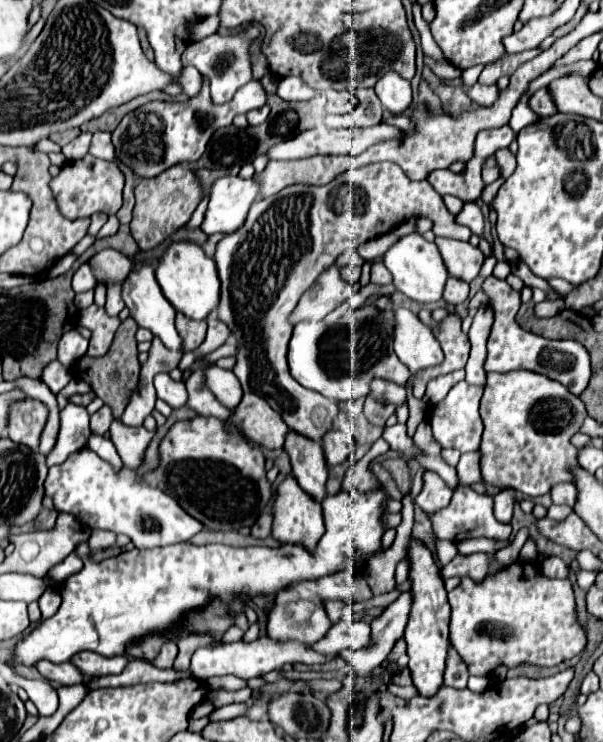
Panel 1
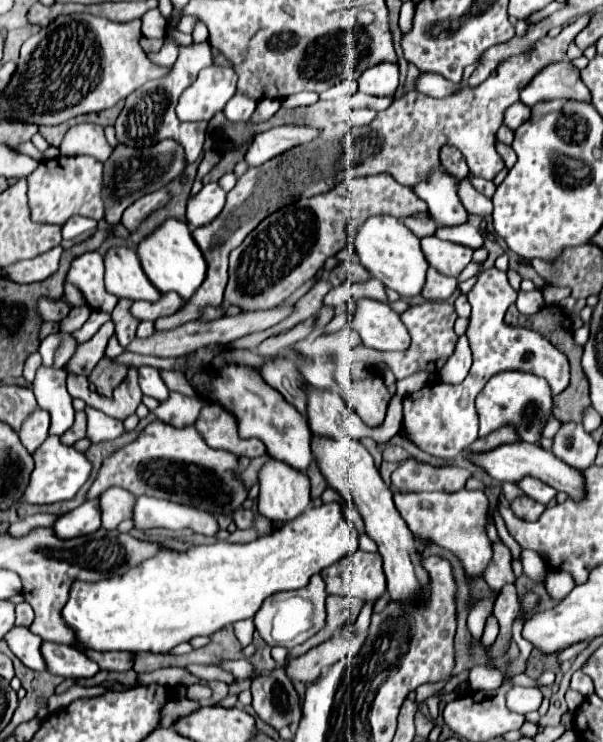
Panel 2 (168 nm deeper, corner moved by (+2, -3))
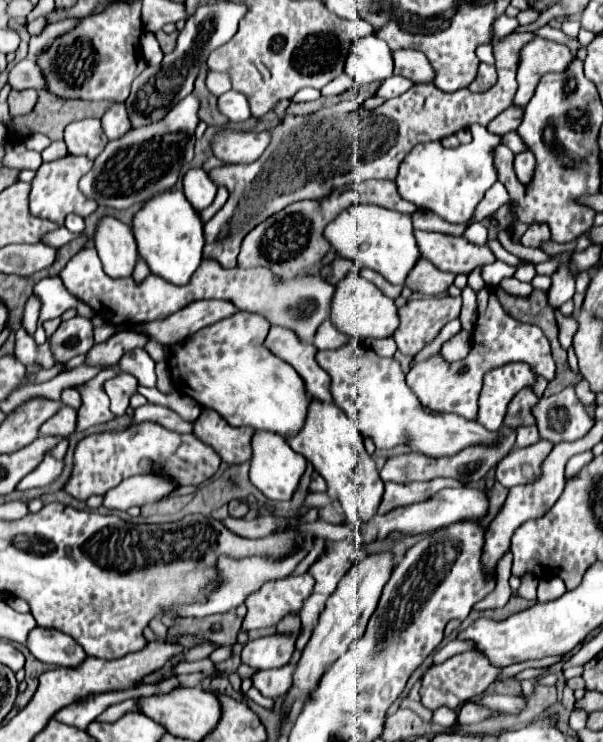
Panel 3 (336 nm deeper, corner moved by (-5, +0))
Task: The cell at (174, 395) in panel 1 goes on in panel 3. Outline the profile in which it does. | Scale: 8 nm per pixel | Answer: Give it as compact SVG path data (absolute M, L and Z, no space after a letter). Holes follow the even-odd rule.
M134 348L130 352L126 352L120 360L118 360L118 368L122 372L128 372L132 376L136 376L138 384L154 388L156 386L156 374L154 374L154 360L150 358L150 354L144 348Z

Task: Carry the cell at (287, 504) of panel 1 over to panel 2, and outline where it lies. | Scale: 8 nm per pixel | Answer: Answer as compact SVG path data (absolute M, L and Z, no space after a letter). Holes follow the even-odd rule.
M269 459L259 471L259 499L257 507L259 513L269 519L271 523L289 523L297 519L311 503L309 495L309 477L299 475L299 471L291 471L287 463L279 463L277 459Z

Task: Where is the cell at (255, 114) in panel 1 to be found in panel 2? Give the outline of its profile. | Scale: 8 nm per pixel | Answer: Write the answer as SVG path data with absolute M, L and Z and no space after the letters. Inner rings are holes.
M235 95L227 103L227 107L223 109L223 113L225 113L225 117L229 121L237 123L237 121L249 121L255 109L257 109L257 101L249 99L249 97L243 97L243 95Z

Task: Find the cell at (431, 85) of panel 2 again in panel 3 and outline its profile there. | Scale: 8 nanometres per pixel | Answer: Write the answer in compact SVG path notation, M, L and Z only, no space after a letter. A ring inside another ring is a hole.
M400 48L392 50L392 60L394 60L394 74L410 78L412 82L430 82L430 76L434 76L434 70L430 68L430 62L422 52L410 50L410 48Z

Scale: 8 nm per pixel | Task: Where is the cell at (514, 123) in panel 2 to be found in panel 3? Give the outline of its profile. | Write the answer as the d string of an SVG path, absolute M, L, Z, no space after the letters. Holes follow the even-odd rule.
M506 108L506 112L500 112L490 124L488 124L488 132L490 134L506 134L506 132L512 132L518 128L518 120L522 120L522 108Z

